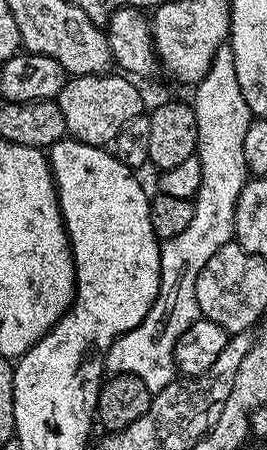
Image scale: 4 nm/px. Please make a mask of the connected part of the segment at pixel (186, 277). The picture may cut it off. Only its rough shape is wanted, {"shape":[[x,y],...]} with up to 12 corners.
{"shape":[[232,46],[196,83],[201,187],[163,242],[145,319],[105,355],[150,395],[178,377],[202,268],[235,234],[251,121]]}

